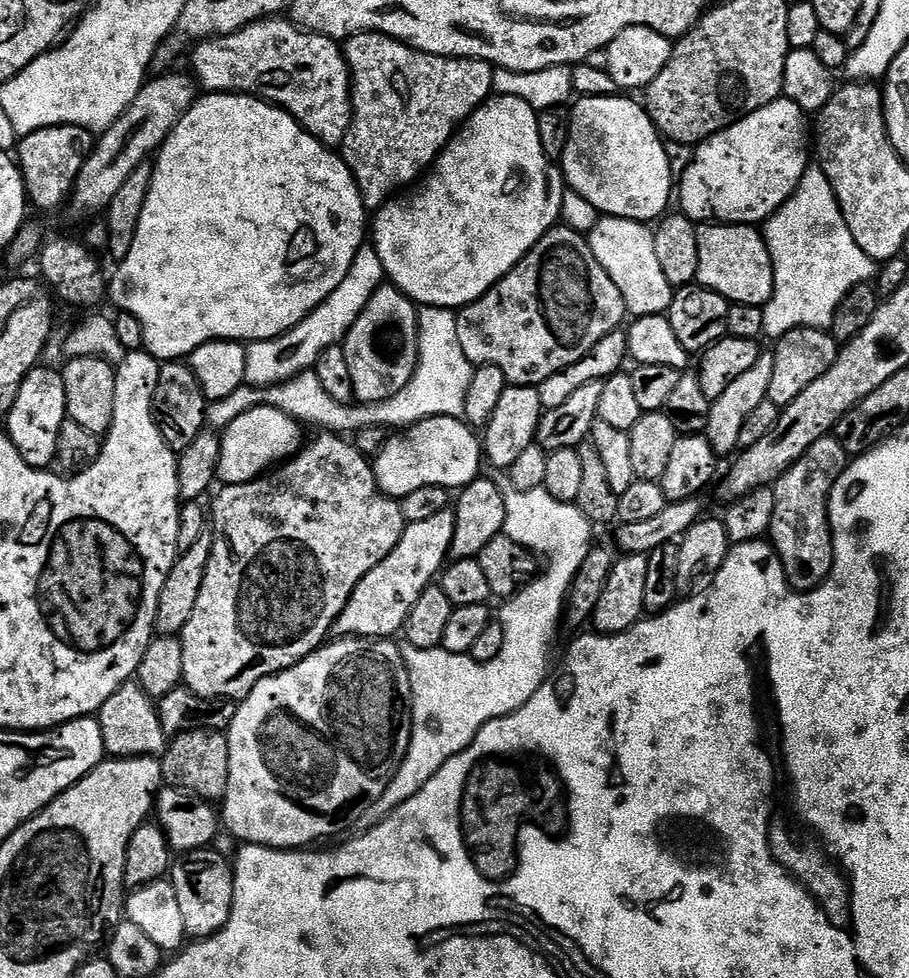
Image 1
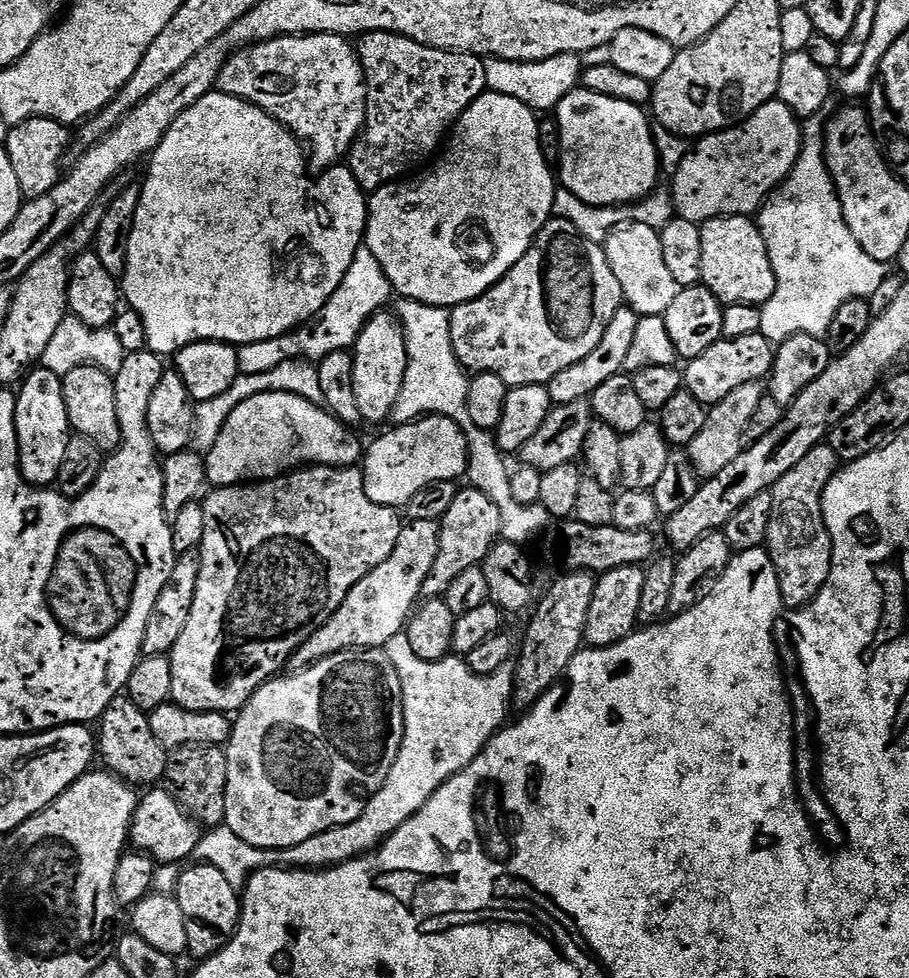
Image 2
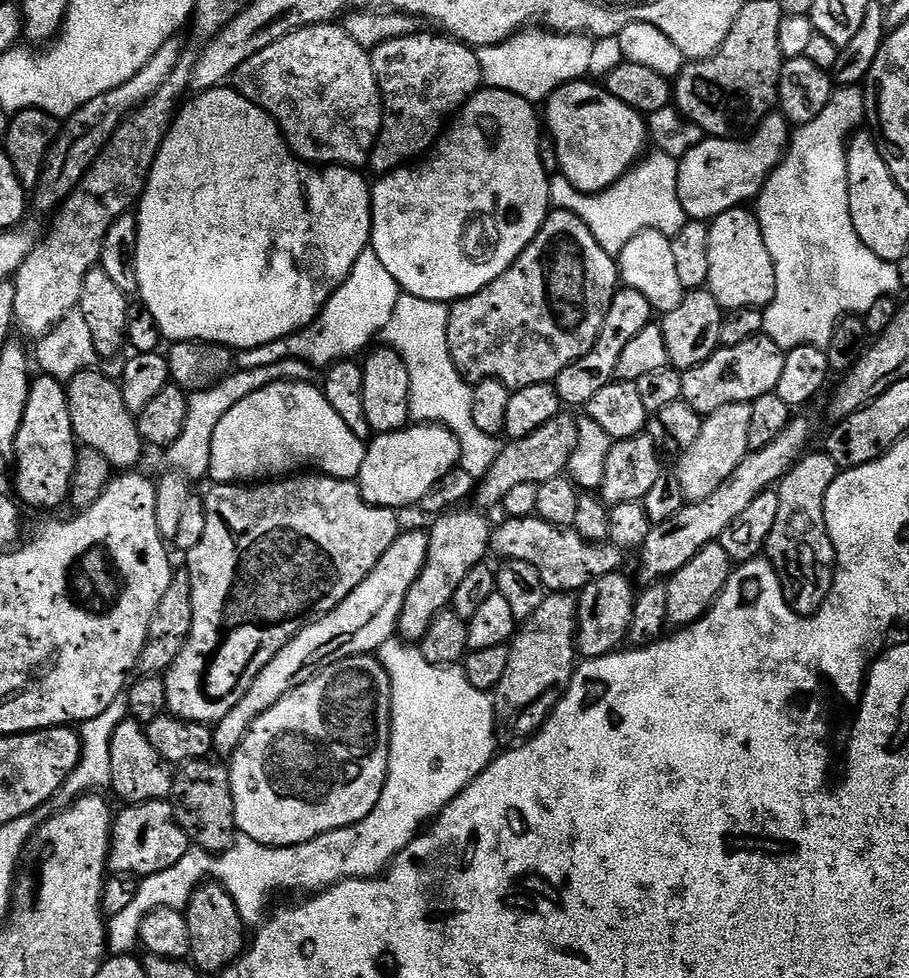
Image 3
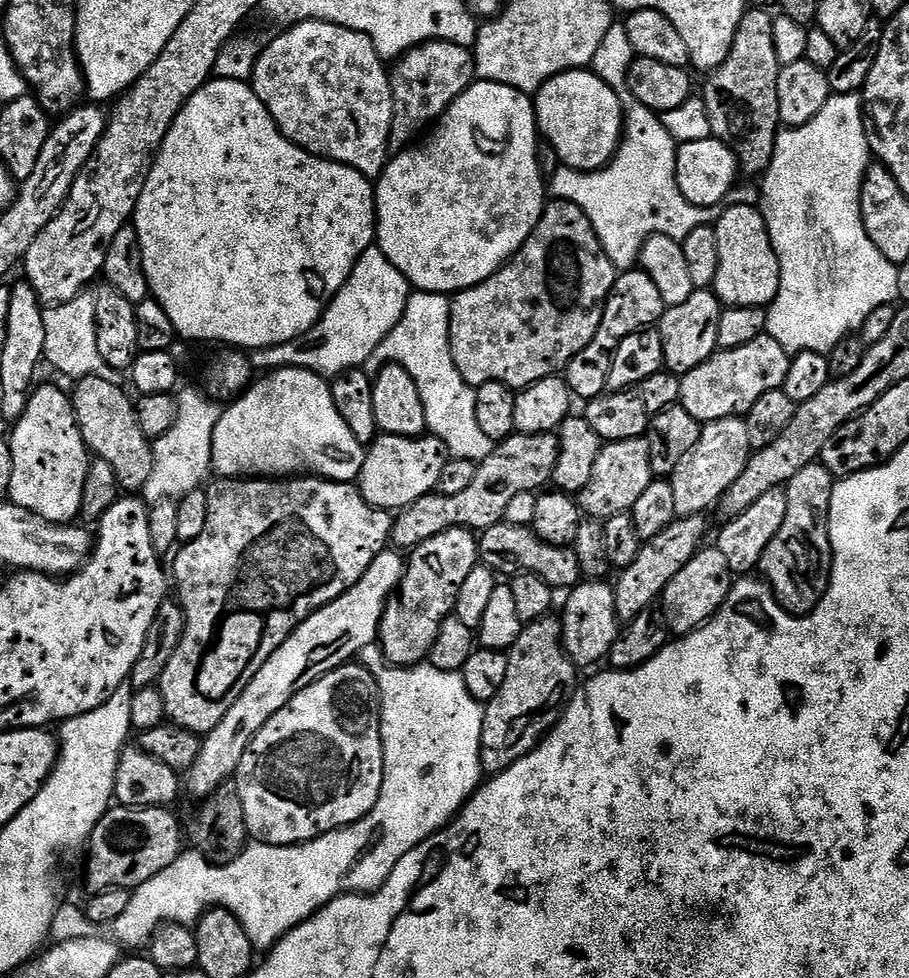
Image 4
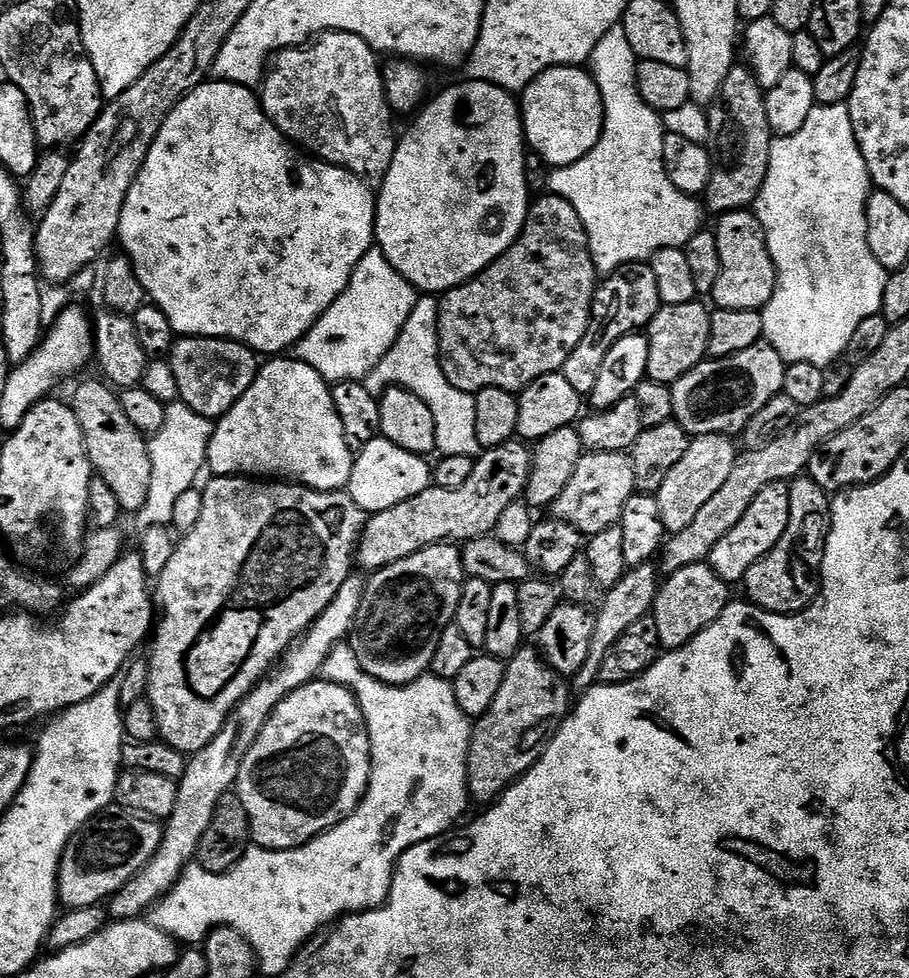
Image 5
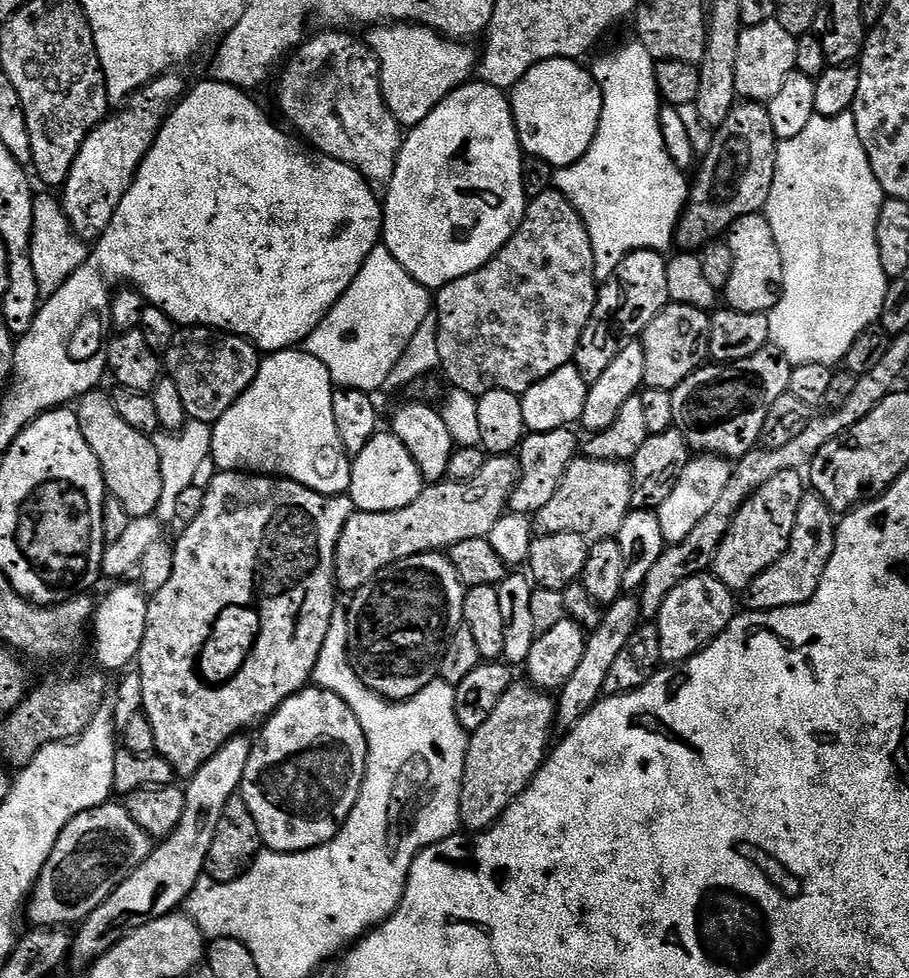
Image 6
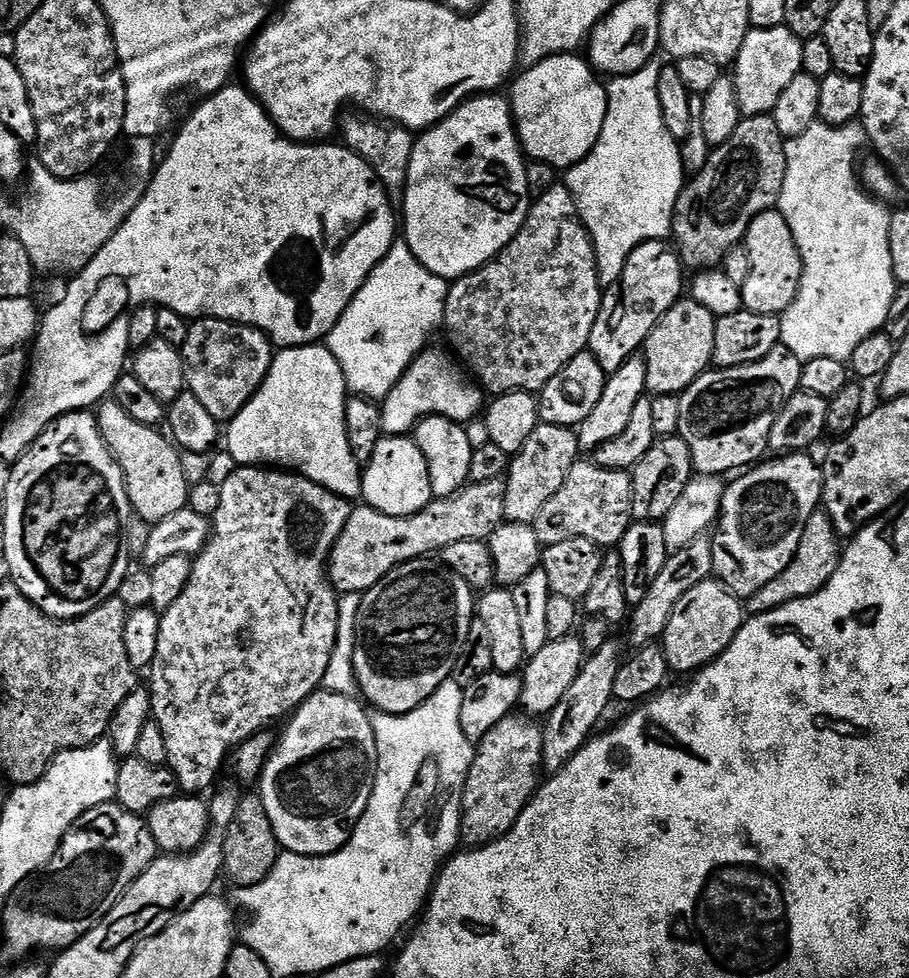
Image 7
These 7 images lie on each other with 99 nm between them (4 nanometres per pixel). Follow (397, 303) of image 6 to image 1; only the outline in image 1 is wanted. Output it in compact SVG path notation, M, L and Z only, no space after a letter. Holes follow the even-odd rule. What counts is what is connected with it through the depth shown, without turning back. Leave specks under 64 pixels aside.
M365 242L360 245L358 254L338 290L326 298L308 315L298 326L272 340L254 340L246 348L245 381L251 387L265 388L271 384L281 384L297 376L299 372L306 372L316 367L316 360L330 346L340 344L366 306L372 295L385 283L386 277L382 258L378 258L375 247Z

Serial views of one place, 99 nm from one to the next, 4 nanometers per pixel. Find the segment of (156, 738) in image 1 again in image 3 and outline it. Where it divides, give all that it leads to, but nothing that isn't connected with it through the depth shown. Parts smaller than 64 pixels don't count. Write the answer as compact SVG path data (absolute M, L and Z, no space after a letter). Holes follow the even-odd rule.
M126 719L114 730L110 738L110 774L112 783L110 792L125 805L145 804L151 800L167 801L172 796L174 786L174 768L150 746L150 738L145 725L134 719Z

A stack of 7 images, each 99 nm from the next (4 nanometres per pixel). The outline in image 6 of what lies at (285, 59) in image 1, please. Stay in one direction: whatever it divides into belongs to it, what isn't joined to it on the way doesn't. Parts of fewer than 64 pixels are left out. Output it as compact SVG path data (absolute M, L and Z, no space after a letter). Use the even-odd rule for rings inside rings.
M320 32L313 40L305 39L291 58L280 76L280 108L285 118L315 151L358 170L373 192L387 193L400 157L402 125L386 106L380 85L380 63L371 48L363 39L355 40L344 32Z

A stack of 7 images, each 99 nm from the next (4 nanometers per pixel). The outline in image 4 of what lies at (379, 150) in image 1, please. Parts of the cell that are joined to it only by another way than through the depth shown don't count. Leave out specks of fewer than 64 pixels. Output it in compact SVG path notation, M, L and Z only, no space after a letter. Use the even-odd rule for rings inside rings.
M446 41L420 44L391 65L390 79L394 110L388 151L395 154L411 145L425 129L435 124L452 105L454 98L458 98L458 94L462 94L473 84L477 79L476 57L469 49Z

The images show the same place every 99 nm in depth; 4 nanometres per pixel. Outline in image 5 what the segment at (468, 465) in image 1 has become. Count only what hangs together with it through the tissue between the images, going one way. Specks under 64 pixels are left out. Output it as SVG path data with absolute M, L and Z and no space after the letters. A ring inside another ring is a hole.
M376 437L362 448L353 461L348 492L362 511L375 514L392 509L399 502L431 487L432 468L427 459L406 451L384 437Z

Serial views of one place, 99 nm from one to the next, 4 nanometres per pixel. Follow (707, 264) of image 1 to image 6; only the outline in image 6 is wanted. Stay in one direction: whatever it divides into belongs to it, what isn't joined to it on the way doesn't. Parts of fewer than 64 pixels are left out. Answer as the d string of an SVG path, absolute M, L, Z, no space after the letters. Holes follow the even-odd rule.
M767 215L738 218L738 222L734 222L728 229L726 239L730 254L734 254L734 270L730 274L730 282L722 289L723 295L728 295L727 307L739 312L771 312L772 307L780 300L784 275L782 258L778 254L774 230L770 230Z

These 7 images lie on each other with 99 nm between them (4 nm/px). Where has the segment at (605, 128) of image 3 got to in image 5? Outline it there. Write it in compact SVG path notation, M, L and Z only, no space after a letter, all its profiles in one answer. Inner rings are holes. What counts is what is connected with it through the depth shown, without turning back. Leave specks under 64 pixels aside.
M580 66L551 68L524 87L519 97L524 139L552 168L565 168L590 154L604 132L604 103L591 71Z

